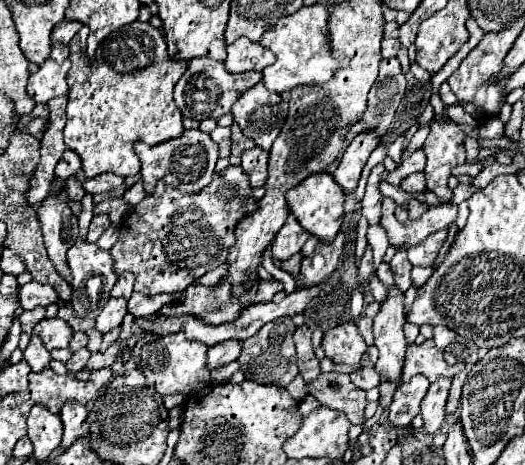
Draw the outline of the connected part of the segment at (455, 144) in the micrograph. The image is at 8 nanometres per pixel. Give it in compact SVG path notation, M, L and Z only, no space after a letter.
M433 117L429 123L431 131L425 139L423 153L427 157L425 165L425 185L427 191L435 193L439 201L451 201L453 191L447 187L451 171L465 163L465 131L459 123L449 117Z

